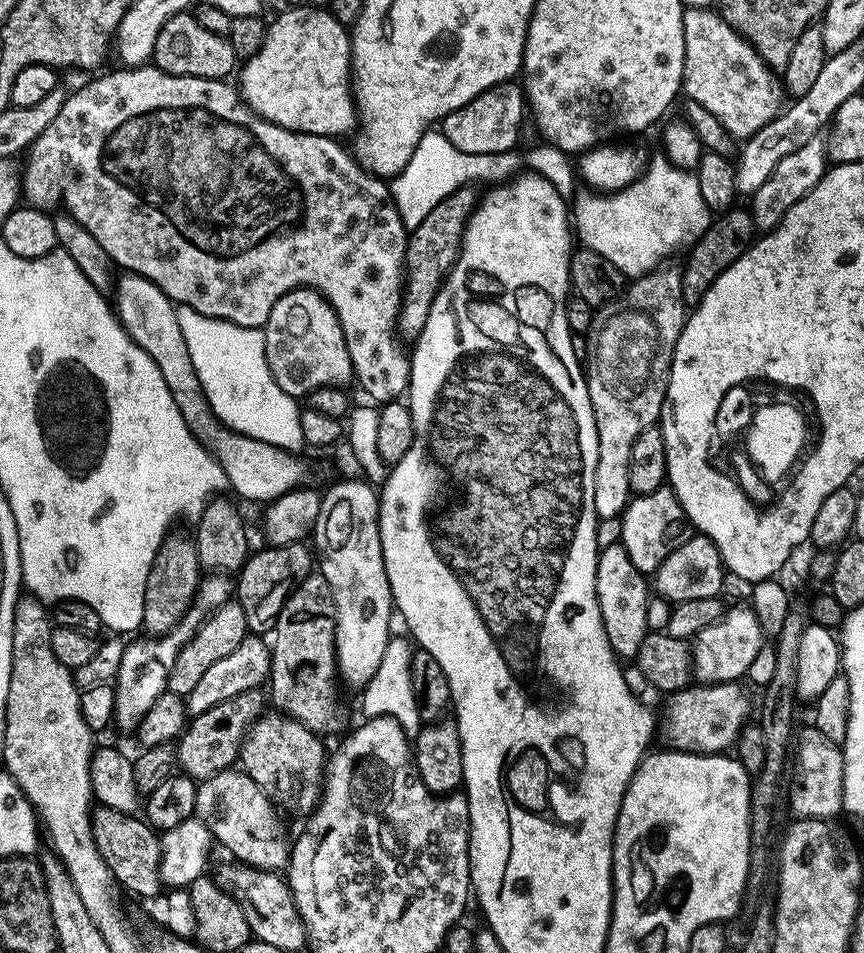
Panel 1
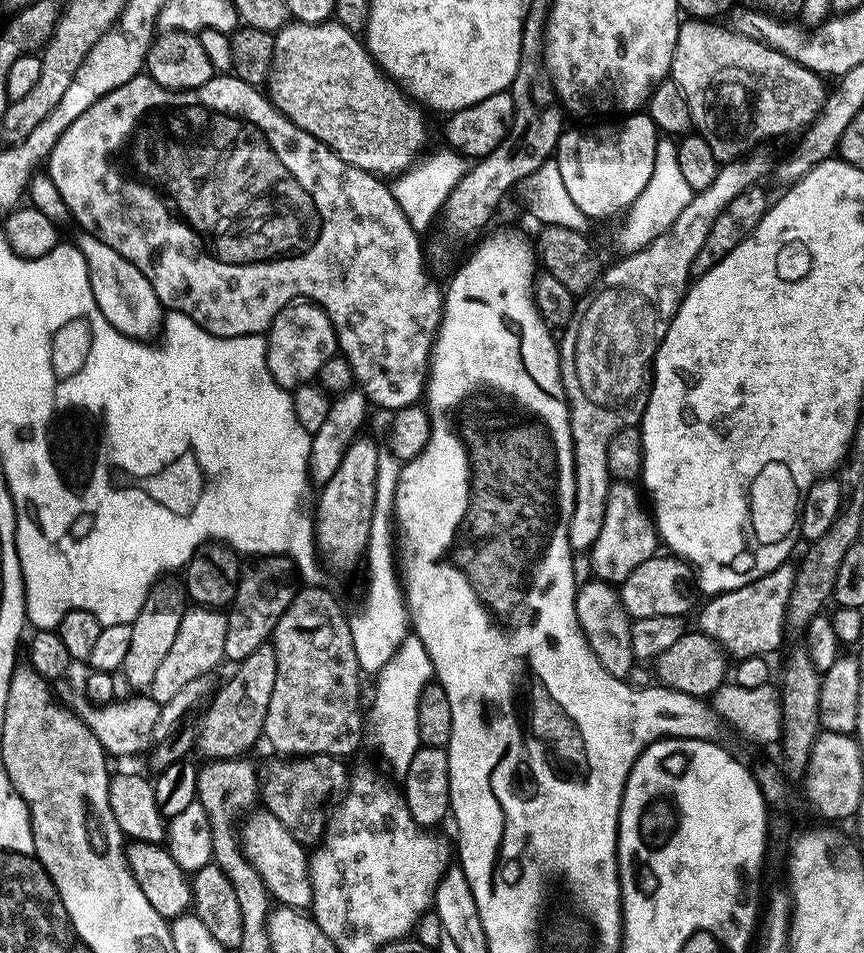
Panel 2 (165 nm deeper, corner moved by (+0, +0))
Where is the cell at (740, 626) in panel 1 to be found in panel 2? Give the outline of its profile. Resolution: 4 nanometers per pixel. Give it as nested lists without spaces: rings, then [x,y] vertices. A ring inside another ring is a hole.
[[[785,562],[746,586],[713,595],[709,599],[712,601],[700,612],[699,631],[711,636],[736,658],[764,656],[774,651],[780,643],[785,643],[786,613],[796,585],[796,570],[795,563]]]

